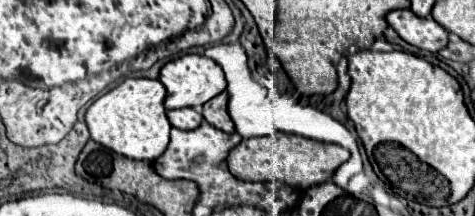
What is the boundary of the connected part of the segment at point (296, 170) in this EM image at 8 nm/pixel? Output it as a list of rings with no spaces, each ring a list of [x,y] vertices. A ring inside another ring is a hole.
[[[275,132],[271,136],[263,138],[249,138],[241,140],[237,148],[229,152],[229,170],[233,176],[249,182],[261,182],[261,180],[279,180],[289,186],[307,190],[315,184],[327,182],[333,178],[333,172],[349,160],[349,152],[335,144],[325,144],[317,140],[309,140],[295,134]]]

